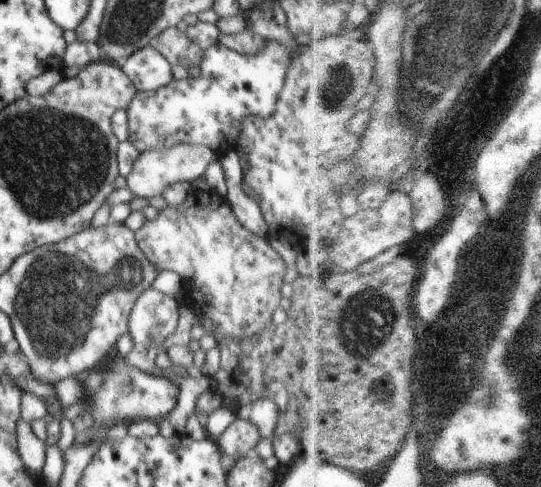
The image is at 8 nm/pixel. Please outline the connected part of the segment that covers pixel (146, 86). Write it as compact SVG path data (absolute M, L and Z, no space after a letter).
M150 45L125 60L120 70L133 82L138 92L153 92L173 80L171 64Z

